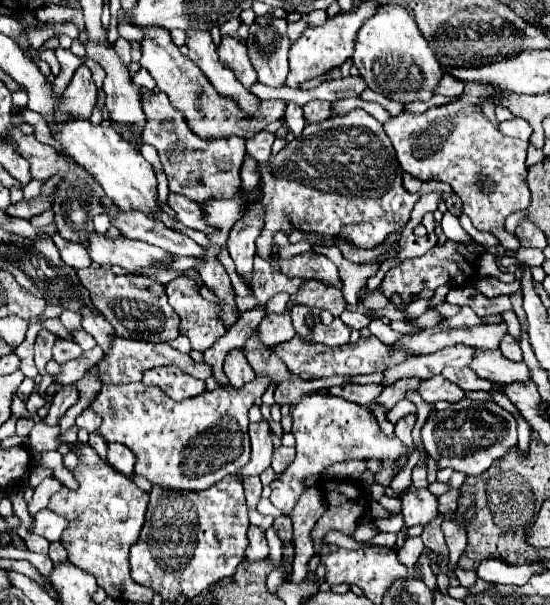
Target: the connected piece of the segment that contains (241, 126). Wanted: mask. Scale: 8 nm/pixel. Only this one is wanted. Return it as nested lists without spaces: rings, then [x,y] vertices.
[[[143,28],[145,38],[141,42],[141,66],[149,70],[149,74],[157,82],[157,90],[165,92],[179,112],[183,112],[191,132],[205,140],[217,140],[217,138],[227,138],[227,136],[241,136],[241,138],[251,138],[259,130],[263,130],[269,122],[275,122],[283,116],[285,102],[283,100],[273,100],[273,102],[263,102],[263,114],[257,112],[255,116],[245,116],[239,106],[233,100],[219,98],[211,82],[203,76],[203,72],[179,52],[179,48],[173,44],[169,32],[165,28]]]

